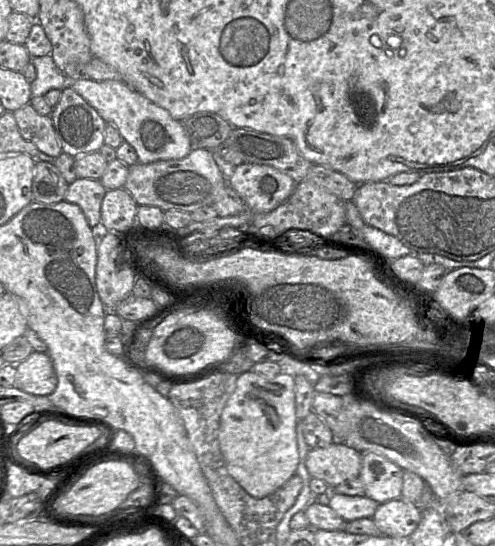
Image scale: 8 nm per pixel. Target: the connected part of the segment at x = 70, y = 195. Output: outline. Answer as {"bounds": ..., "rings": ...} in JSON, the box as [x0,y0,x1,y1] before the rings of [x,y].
{"bounds":[65,178,106,228],"rings":[[[77,178],[69,184],[65,201],[78,205],[93,228],[101,220],[101,205],[106,191],[100,180]]]}

